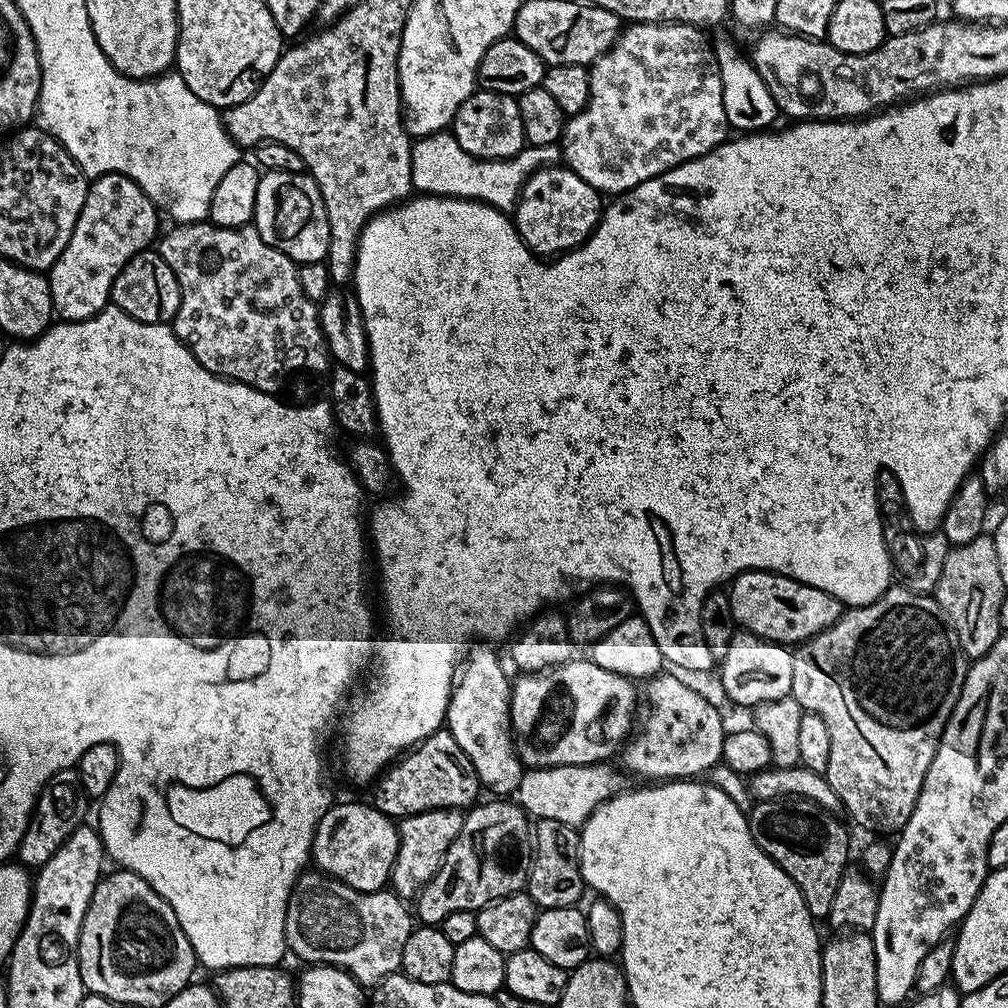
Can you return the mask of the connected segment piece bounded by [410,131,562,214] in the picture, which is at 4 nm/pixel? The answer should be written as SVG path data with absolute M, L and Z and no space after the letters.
M447 131L436 132L433 136L421 136L413 143L410 158L412 187L417 193L430 196L457 196L463 200L480 200L483 204L508 214L515 209L516 199L525 182L539 168L555 165L561 156L561 149L551 144L545 148L525 146L512 157L484 160L467 153Z

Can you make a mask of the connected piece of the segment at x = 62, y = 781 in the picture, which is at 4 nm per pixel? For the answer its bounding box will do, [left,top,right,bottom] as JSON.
[19,767,90,870]

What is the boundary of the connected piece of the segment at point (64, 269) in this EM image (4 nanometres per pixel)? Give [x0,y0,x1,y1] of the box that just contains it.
[46,174,157,321]

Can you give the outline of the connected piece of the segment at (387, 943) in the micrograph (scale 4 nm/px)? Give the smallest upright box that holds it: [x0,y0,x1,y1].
[284,870,414,986]

